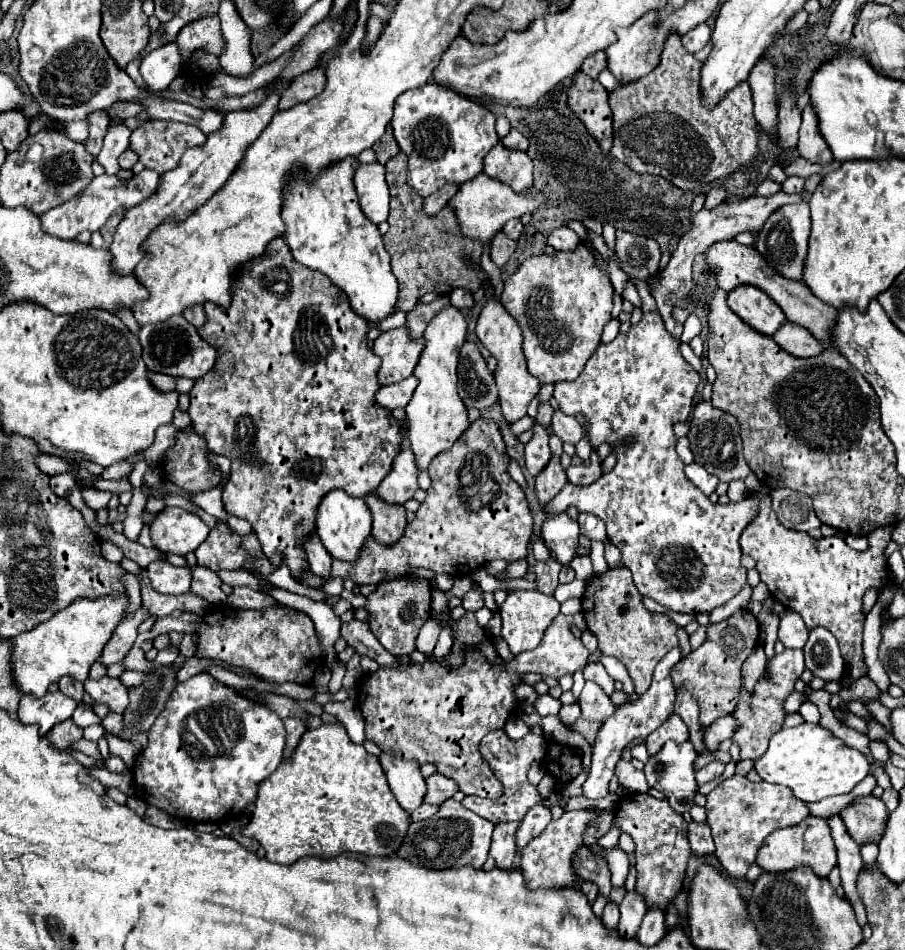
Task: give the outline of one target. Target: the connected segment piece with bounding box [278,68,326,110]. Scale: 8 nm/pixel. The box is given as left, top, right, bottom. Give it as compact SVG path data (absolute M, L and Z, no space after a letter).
M314 68L306 74L300 74L298 78L294 78L294 82L282 92L280 96L280 110L288 110L298 102L306 102L314 96L318 96L326 86L326 72L324 68Z

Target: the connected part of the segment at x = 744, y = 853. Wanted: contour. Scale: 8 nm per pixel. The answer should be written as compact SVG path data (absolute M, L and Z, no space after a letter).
M736 774L720 782L706 798L706 822L712 828L716 856L724 870L736 880L746 876L750 864L756 860L758 848L772 830L798 824L808 816L806 804L802 804L790 788L768 782L750 782L746 776Z

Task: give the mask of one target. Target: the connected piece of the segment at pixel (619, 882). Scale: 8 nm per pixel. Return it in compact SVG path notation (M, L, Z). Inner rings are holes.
M618 846L616 848L604 848L602 852L604 852L604 860L608 862L608 866L612 870L612 878L614 878L612 884L614 884L614 888L624 886L626 876L628 876L628 866L630 866L626 852L620 850Z

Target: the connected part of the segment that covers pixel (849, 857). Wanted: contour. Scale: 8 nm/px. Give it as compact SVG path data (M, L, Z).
M832 814L828 818L828 826L832 830L832 838L834 838L836 850L838 850L838 868L840 868L840 876L842 876L845 897L854 908L858 924L864 927L868 924L867 914L860 896L858 896L858 890L856 890L856 878L858 878L860 868L864 866L862 856L860 856L860 846L850 838L850 834L846 832L846 826L838 814Z

